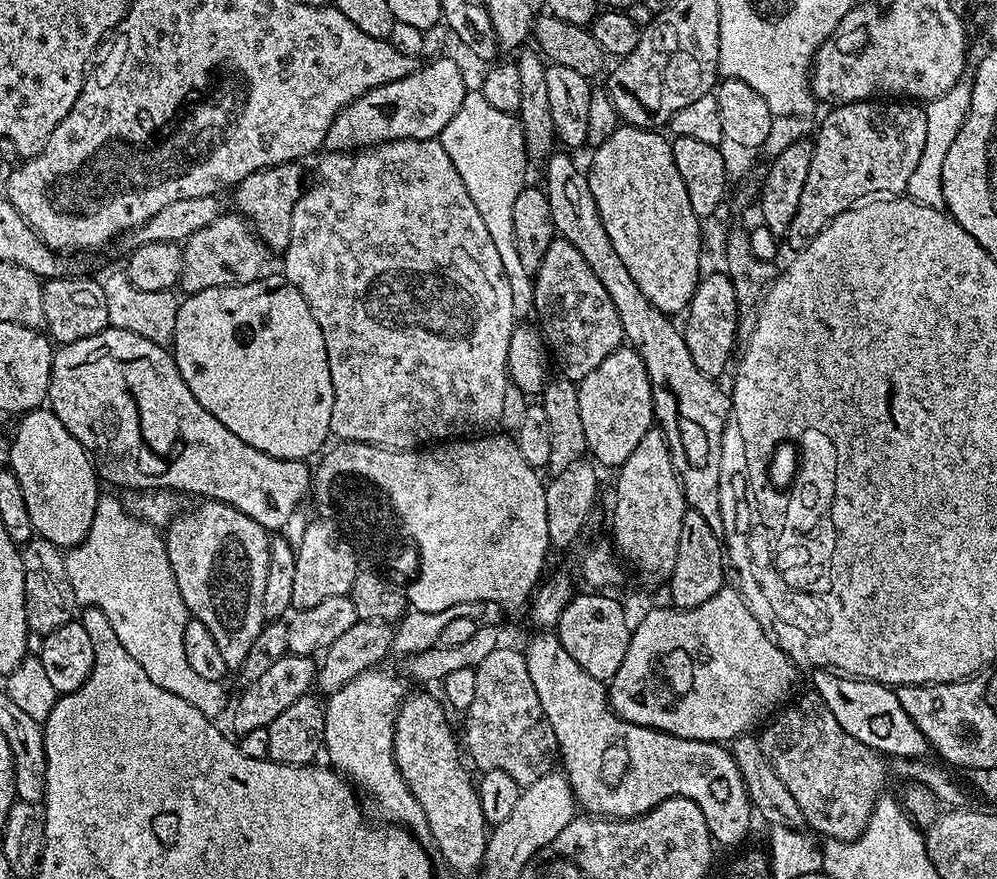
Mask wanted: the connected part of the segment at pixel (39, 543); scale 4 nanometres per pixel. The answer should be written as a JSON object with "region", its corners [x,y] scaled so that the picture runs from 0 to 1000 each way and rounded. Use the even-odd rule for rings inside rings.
{"region":[[[33,612],[23,620],[20,634],[24,650],[24,684],[29,718],[39,725],[53,720],[58,712],[68,710],[78,696],[78,684],[70,667],[64,643],[65,629],[49,614]]]}

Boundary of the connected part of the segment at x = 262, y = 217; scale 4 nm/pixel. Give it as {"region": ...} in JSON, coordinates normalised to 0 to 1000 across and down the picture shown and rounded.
{"region":[[[297,184],[276,187],[274,191],[264,191],[240,205],[236,210],[236,240],[255,261],[266,283],[284,288],[289,280],[295,234],[303,222],[301,214],[301,190]]]}

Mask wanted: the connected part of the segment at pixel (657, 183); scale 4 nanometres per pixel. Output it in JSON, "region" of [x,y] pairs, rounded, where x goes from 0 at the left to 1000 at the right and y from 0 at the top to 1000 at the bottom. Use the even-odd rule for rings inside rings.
{"region":[[[637,143],[619,144],[608,162],[597,170],[594,177],[594,192],[589,192],[592,221],[600,234],[604,257],[616,280],[616,289],[624,294],[624,303],[636,319],[640,330],[661,355],[675,357],[685,356],[689,352],[698,322],[702,320],[702,255],[703,247],[696,243],[692,234],[692,221],[688,221],[688,207],[676,189],[674,165],[669,154],[661,155],[661,149]]]}

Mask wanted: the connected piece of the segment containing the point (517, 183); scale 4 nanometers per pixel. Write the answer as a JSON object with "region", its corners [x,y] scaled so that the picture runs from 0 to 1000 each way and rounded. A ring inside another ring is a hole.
{"region":[[[470,104],[455,134],[451,134],[448,143],[441,149],[439,158],[451,177],[455,193],[463,203],[471,221],[471,230],[475,230],[491,266],[491,275],[495,275],[504,307],[512,321],[515,352],[519,356],[531,354],[536,319],[528,303],[524,303],[514,257],[516,225],[527,213],[526,195],[532,190],[521,135],[513,127],[495,125],[495,121],[487,116],[484,104]]]}

